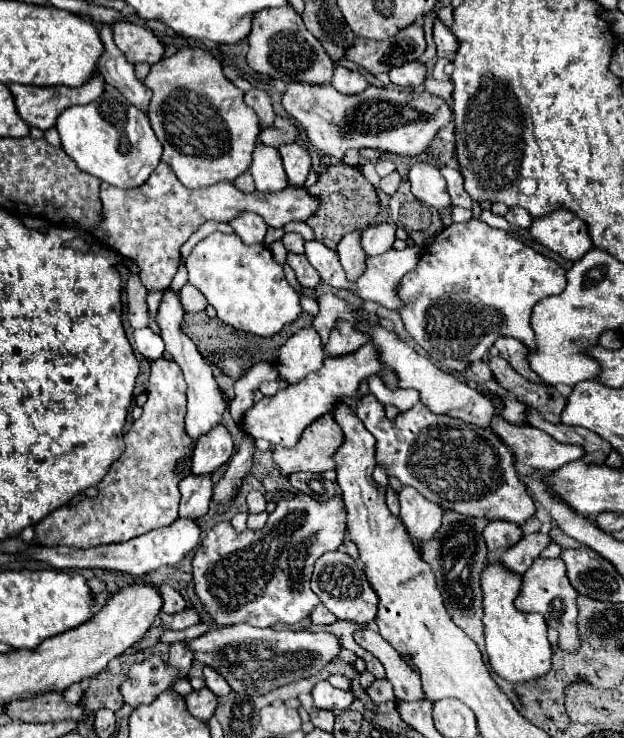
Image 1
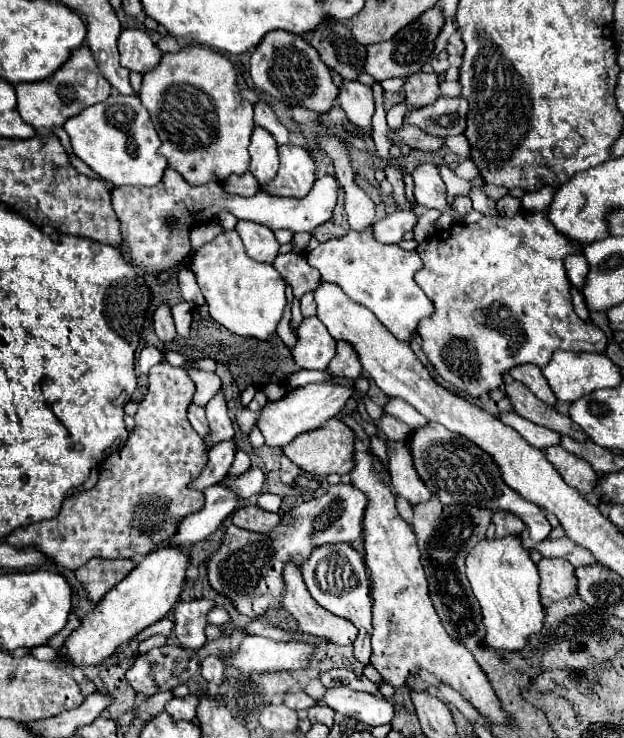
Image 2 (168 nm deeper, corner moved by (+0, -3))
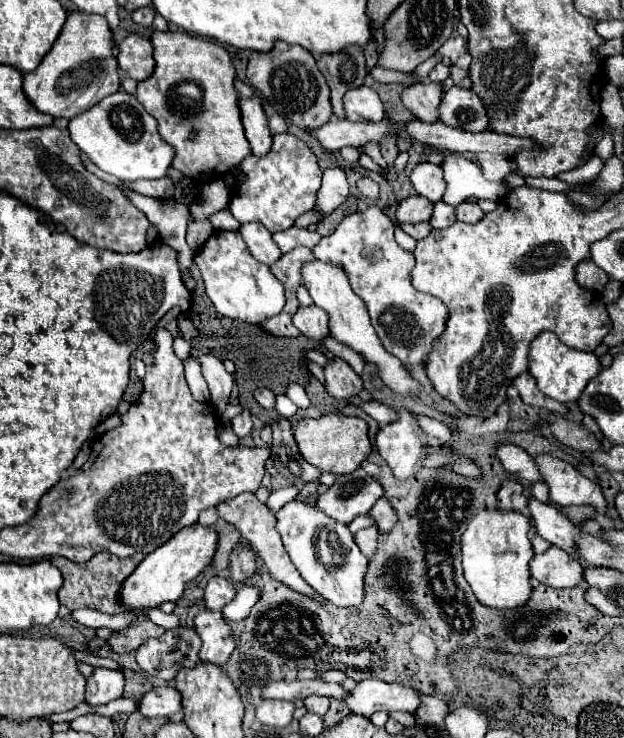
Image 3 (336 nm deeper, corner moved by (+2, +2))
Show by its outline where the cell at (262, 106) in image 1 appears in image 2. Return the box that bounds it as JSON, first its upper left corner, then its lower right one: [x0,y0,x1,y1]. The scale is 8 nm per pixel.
[254,101,288,145]

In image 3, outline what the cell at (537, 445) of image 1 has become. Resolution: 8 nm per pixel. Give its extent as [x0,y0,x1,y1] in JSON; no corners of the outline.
[536,456,608,514]

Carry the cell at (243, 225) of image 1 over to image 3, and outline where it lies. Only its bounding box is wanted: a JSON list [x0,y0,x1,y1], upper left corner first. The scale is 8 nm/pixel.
[240,222,282,266]

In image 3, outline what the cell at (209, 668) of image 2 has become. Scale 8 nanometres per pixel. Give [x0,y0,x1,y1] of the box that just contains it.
[194,610,236,666]

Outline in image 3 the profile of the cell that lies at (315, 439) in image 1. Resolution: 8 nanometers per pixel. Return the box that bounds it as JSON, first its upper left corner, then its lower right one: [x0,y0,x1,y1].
[294,414,372,474]

